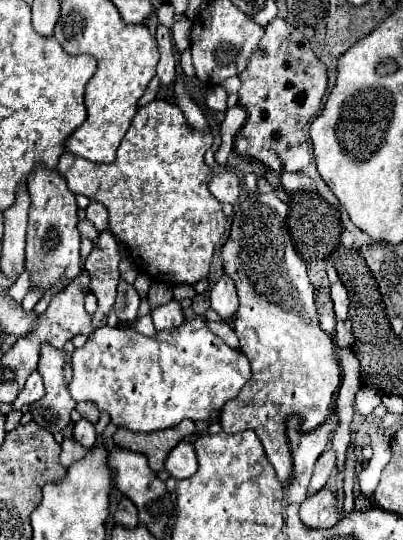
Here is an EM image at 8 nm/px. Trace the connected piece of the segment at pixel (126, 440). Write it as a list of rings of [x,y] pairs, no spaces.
[[[182,421],[176,427],[170,427],[164,431],[154,431],[154,433],[132,433],[126,427],[118,427],[114,433],[114,443],[122,449],[146,455],[150,469],[162,471],[164,459],[168,457],[168,453],[192,431],[194,431],[192,421]]]

